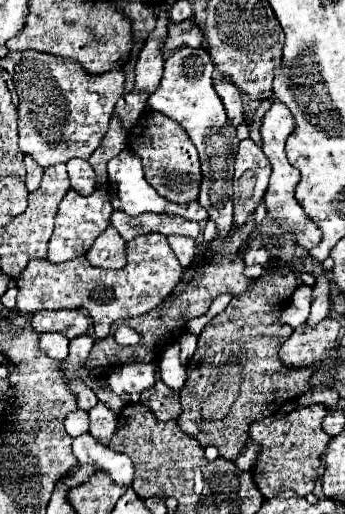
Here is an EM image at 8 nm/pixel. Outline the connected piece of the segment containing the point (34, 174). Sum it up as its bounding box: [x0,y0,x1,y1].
[25,156,43,192]

